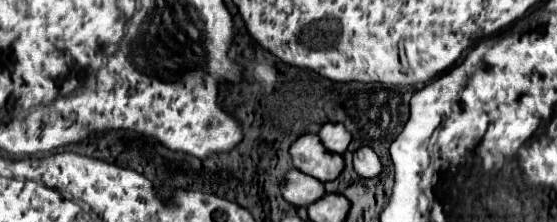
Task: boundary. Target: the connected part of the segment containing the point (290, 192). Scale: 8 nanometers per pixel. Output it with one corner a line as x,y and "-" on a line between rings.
291,170
285,176
283,196
287,202
291,202
295,206
309,206
309,204
317,202
317,198
325,196
325,186
323,186
323,182
315,180
313,176
307,176
299,170

